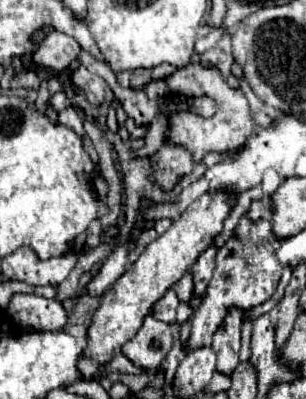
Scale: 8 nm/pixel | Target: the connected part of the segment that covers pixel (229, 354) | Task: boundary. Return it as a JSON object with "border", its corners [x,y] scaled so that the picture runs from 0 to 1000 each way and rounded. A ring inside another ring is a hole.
{"border":[[[758,774],[732,805],[732,815],[699,835],[699,860],[693,875],[706,880],[712,910],[706,930],[725,940],[758,940],[771,925],[778,905],[778,880],[784,880],[784,815],[791,815],[797,784],[778,774]]]}

